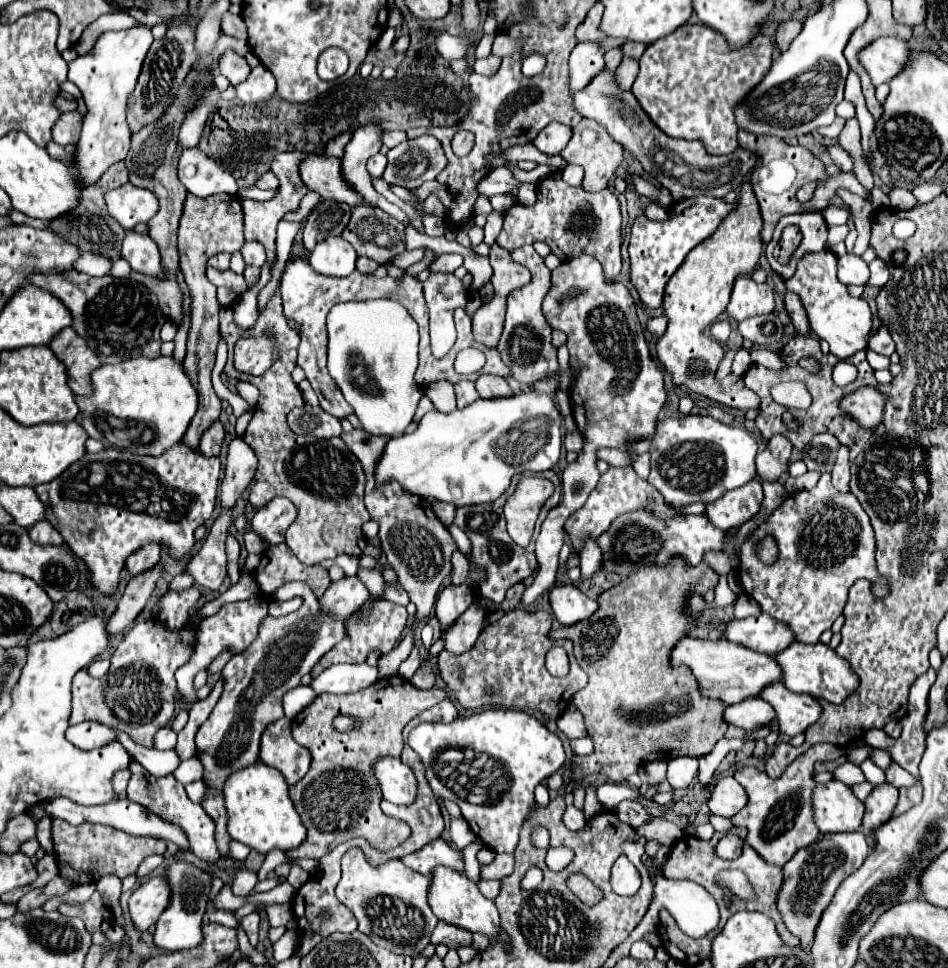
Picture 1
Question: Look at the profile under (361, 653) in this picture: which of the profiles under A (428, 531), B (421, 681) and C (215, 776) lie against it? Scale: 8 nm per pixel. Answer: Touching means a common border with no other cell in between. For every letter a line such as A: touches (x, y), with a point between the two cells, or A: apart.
A: touches (397, 642)
B: apart
C: touches (333, 646)

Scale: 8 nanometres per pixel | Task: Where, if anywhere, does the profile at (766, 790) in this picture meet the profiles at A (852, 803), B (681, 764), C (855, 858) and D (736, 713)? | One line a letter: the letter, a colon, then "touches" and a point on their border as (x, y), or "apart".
A: touches (811, 810)
B: apart
C: touches (796, 852)
D: apart

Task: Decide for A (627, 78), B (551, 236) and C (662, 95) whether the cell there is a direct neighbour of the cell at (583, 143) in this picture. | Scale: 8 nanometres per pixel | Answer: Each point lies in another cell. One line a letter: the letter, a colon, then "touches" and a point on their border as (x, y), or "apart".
A: apart
B: touches (591, 190)
C: apart

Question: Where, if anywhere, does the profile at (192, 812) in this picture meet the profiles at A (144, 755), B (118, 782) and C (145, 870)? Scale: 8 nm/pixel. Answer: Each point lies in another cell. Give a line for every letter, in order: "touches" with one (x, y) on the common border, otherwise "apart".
A: touches (149, 770)
B: touches (128, 781)
C: apart

